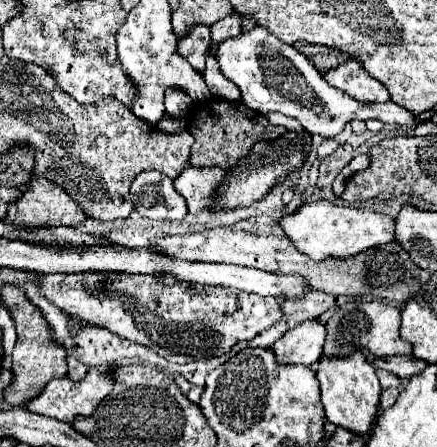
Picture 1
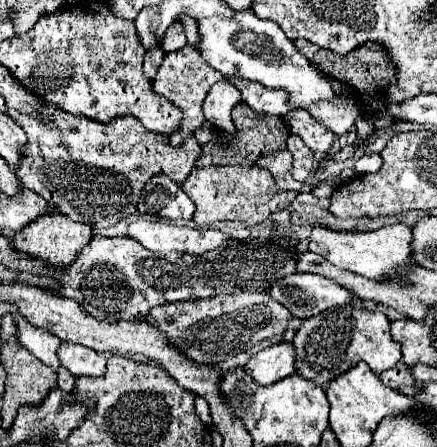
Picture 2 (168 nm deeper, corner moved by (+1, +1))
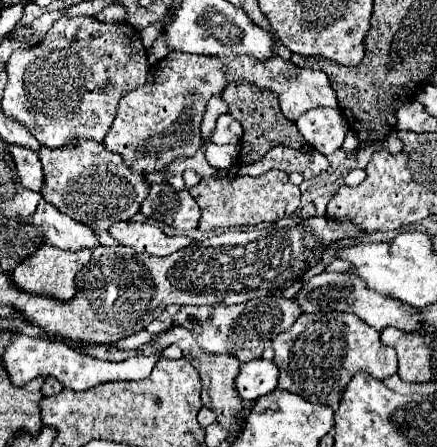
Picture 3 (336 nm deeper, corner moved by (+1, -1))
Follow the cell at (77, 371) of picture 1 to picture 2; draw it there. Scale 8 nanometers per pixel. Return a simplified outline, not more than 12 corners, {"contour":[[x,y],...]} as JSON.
{"contour":[[58,369],[58,387],[64,391],[74,391],[76,375]]}

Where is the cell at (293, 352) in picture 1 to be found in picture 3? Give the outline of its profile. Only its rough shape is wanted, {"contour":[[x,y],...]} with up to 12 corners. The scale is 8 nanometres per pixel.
{"contour":[[266,359],[240,365],[236,391],[254,401],[276,389],[276,365]]}

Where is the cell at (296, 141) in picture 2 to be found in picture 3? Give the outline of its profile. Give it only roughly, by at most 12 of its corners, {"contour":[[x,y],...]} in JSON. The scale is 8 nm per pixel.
{"contour":[[272,148],[238,175],[258,177],[271,169],[312,179],[330,167],[318,151]]}

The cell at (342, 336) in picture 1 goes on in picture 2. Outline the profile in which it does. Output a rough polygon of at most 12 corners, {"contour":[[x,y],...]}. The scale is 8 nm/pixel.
{"contour":[[352,305],[302,321],[296,373],[326,387],[360,359],[380,375],[400,343]]}

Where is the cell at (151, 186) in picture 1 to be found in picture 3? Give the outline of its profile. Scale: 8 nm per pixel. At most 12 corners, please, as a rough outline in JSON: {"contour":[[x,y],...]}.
{"contour":[[150,187],[140,213],[182,231],[200,209],[186,189]]}

